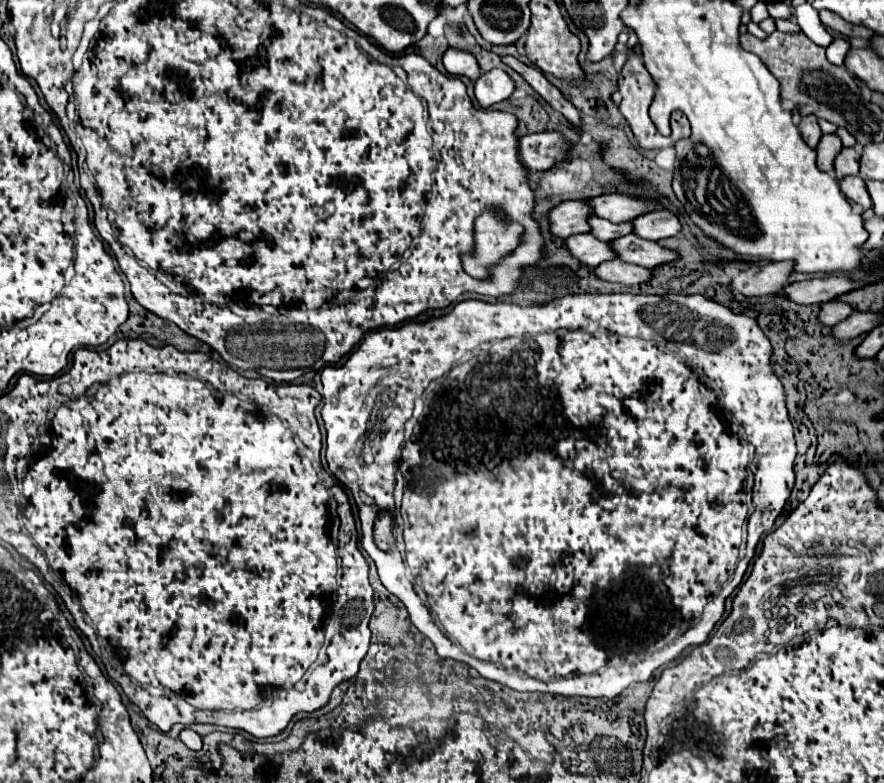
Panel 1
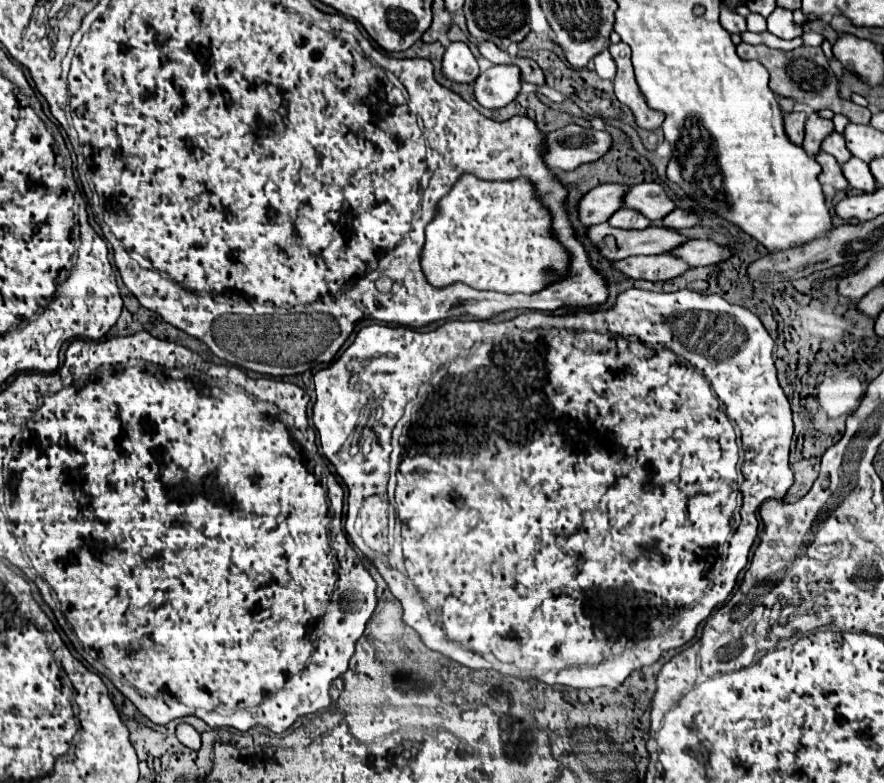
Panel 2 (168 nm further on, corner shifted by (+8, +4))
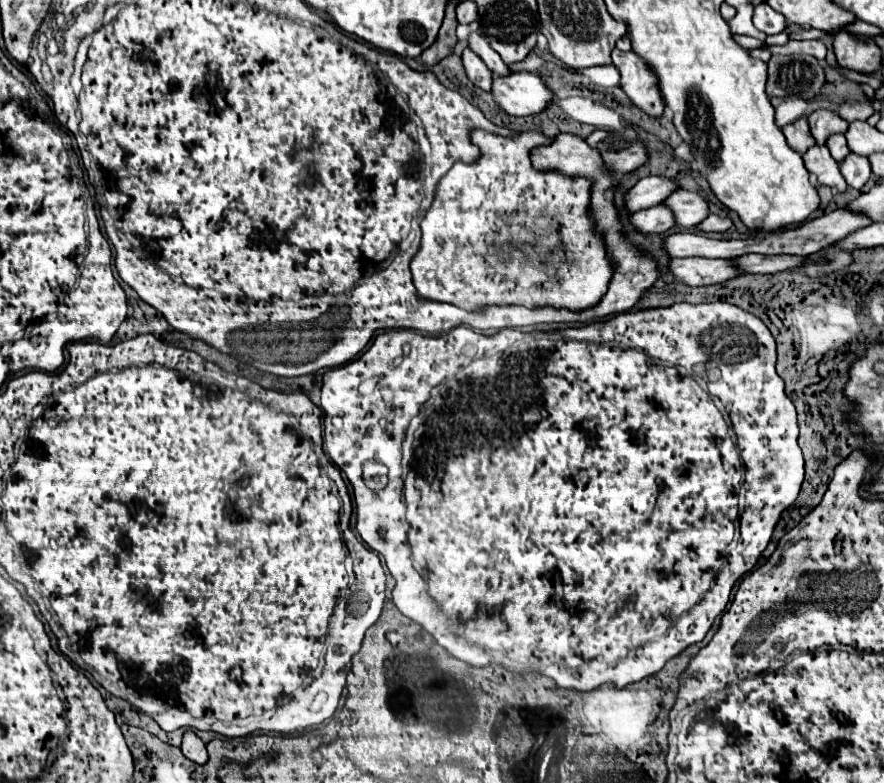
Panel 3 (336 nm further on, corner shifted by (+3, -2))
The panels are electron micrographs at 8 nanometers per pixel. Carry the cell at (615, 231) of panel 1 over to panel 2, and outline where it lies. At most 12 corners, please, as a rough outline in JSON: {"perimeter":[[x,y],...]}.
{"perimeter":[[619,208],[609,218],[611,226],[643,230],[651,226],[639,210]]}

